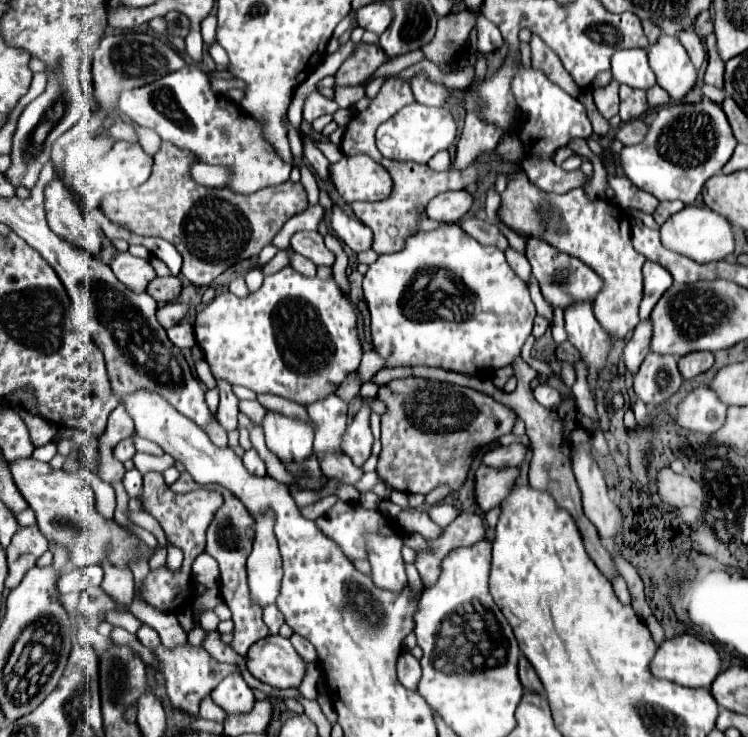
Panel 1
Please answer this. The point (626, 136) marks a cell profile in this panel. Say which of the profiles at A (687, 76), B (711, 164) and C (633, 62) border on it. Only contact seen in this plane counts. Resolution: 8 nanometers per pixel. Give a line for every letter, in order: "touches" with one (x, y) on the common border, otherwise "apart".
A: apart
B: touches (642, 139)
C: apart

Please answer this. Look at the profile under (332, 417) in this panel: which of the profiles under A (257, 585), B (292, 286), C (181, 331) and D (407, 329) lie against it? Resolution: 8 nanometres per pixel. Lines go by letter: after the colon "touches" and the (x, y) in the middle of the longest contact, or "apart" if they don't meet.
A: apart
B: touches (319, 399)
C: apart
D: apart

